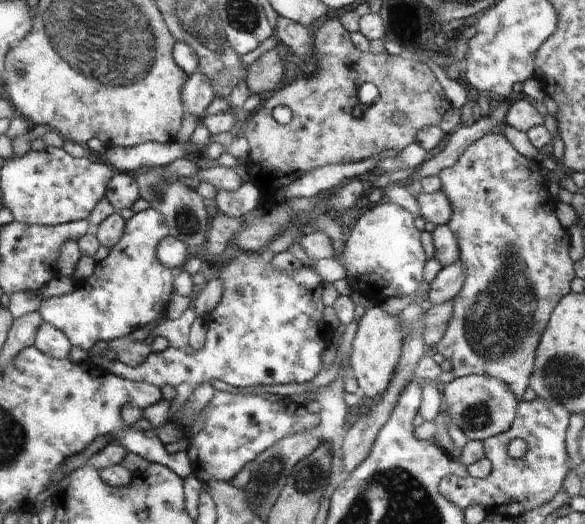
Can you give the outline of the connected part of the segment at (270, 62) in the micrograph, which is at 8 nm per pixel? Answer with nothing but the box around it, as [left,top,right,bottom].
[246,50,283,93]

